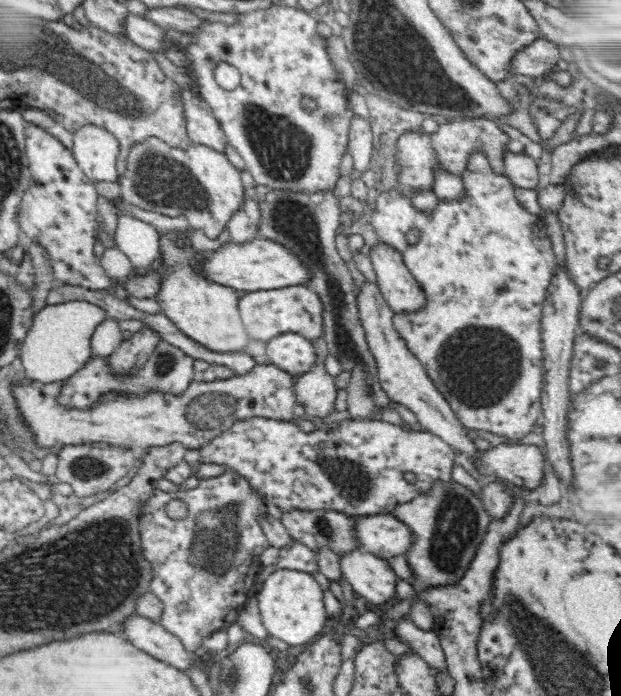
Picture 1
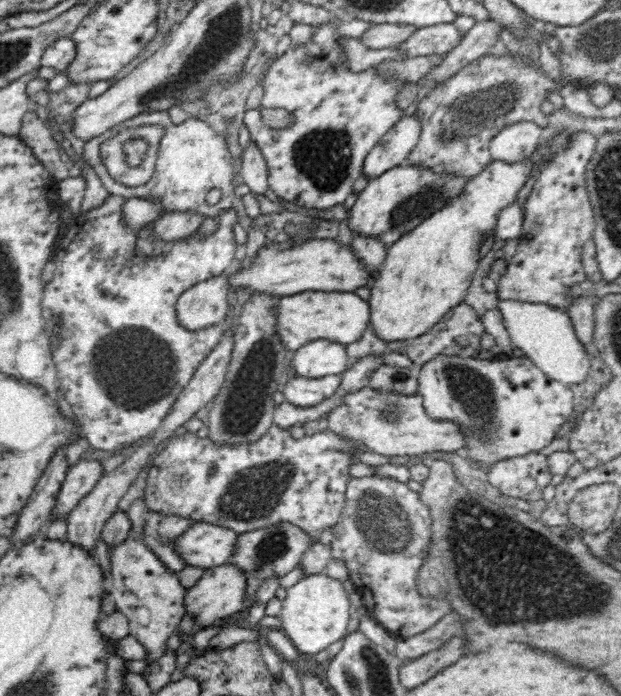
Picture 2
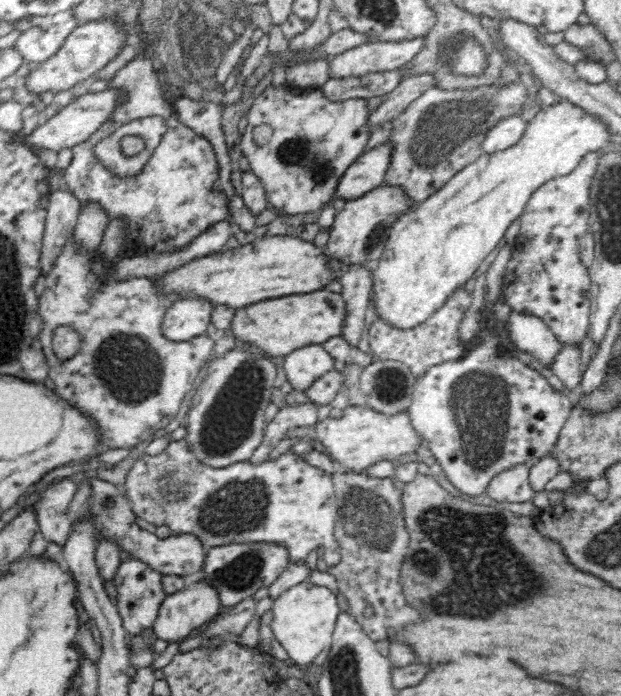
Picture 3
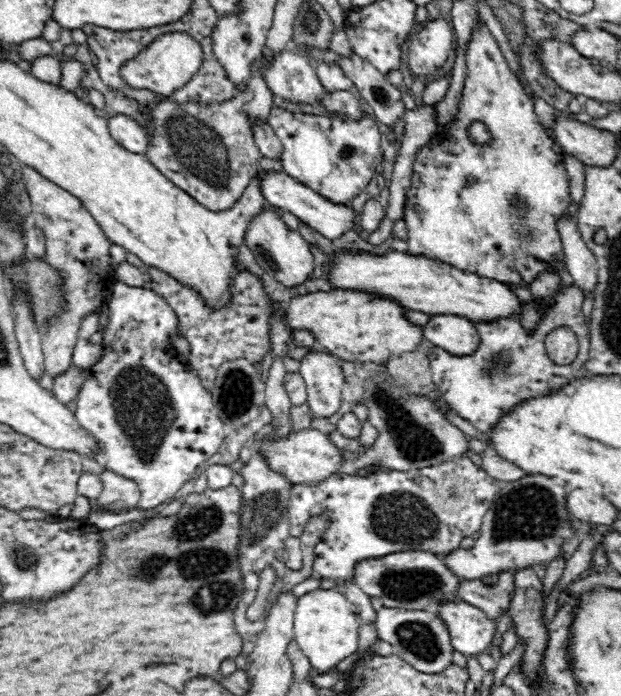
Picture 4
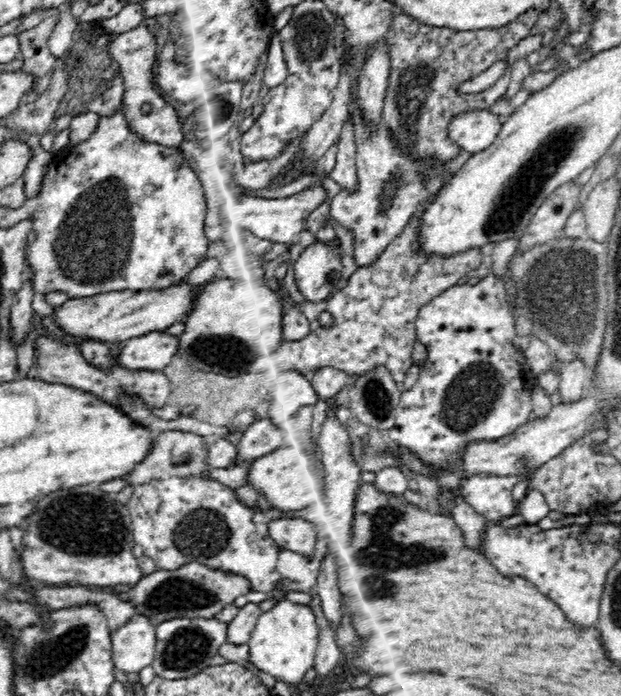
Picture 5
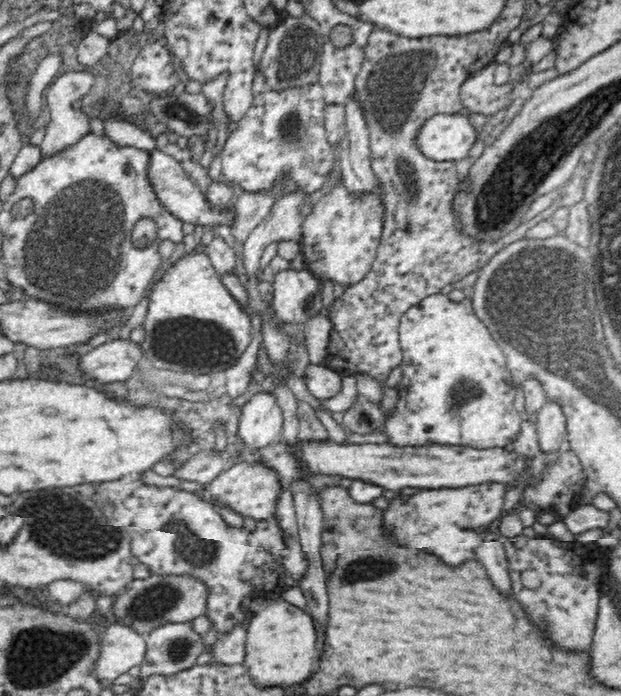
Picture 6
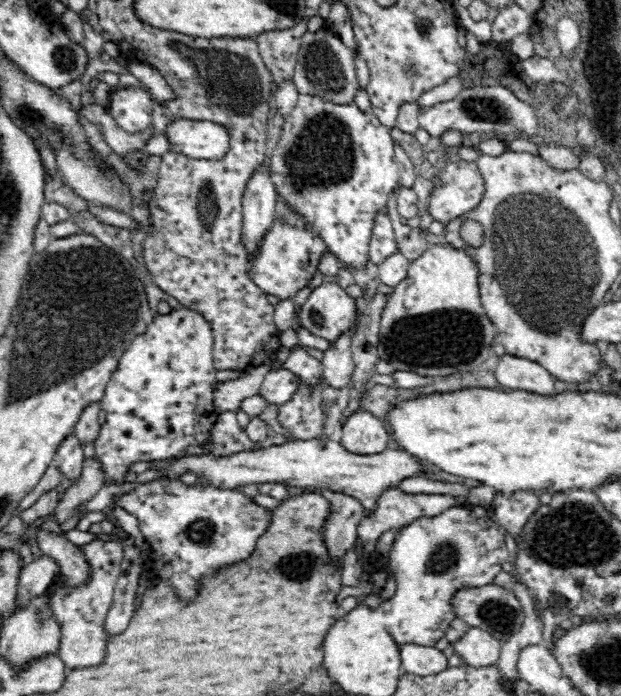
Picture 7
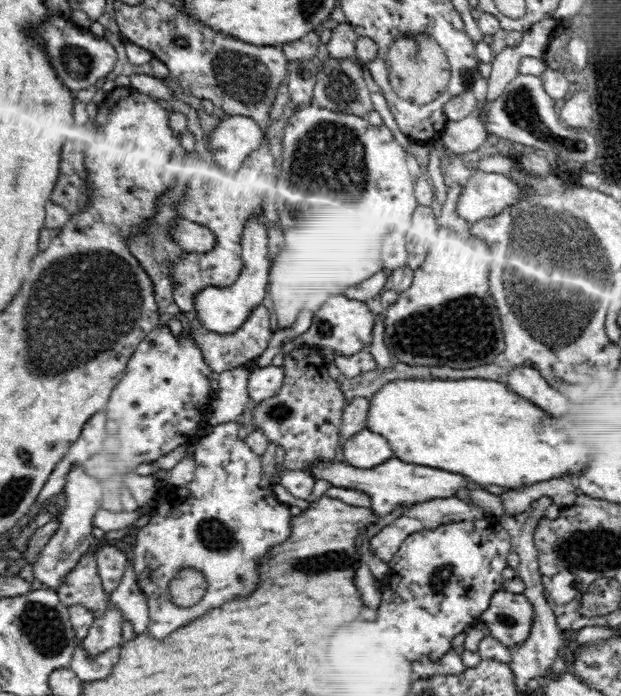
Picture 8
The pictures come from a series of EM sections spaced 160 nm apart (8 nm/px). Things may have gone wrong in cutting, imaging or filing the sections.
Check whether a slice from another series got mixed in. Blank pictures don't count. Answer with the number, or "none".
none

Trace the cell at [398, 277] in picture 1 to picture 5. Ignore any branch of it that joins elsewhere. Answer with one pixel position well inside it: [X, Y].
[153, 352]

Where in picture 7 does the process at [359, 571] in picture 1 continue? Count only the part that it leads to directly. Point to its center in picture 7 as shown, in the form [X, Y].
[537, 667]

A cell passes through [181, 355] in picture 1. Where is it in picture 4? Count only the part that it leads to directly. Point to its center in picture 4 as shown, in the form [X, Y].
[154, 422]

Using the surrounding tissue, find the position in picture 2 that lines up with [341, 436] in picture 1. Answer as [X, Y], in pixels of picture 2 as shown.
[279, 436]

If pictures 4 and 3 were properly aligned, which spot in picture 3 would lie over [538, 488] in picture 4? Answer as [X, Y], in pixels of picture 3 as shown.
[82, 488]

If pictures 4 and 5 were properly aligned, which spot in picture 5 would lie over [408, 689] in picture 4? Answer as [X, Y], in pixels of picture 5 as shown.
[214, 694]

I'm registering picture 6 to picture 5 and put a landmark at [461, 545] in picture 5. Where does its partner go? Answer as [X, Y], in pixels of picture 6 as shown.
[472, 550]

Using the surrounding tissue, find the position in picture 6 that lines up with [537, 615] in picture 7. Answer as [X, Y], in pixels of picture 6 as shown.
[92, 615]

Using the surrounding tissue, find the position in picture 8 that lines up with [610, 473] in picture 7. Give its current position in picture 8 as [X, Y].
[605, 471]

